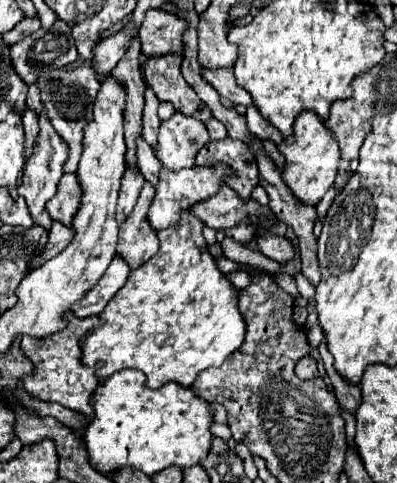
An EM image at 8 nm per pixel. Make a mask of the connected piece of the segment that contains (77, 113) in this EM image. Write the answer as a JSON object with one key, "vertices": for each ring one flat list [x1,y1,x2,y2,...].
{"vertices":[[83,64,79,68,53,68,51,72,47,72,47,76,39,76,39,80,35,82,41,90,41,102,43,108,47,110,47,116,53,124,53,128,59,132,59,136,69,144,71,152,65,164,65,172,75,172,79,158,81,158,81,140,83,140,83,128,85,124,91,120,91,106,93,100,99,92,99,82,95,72,91,70,89,64]]}

